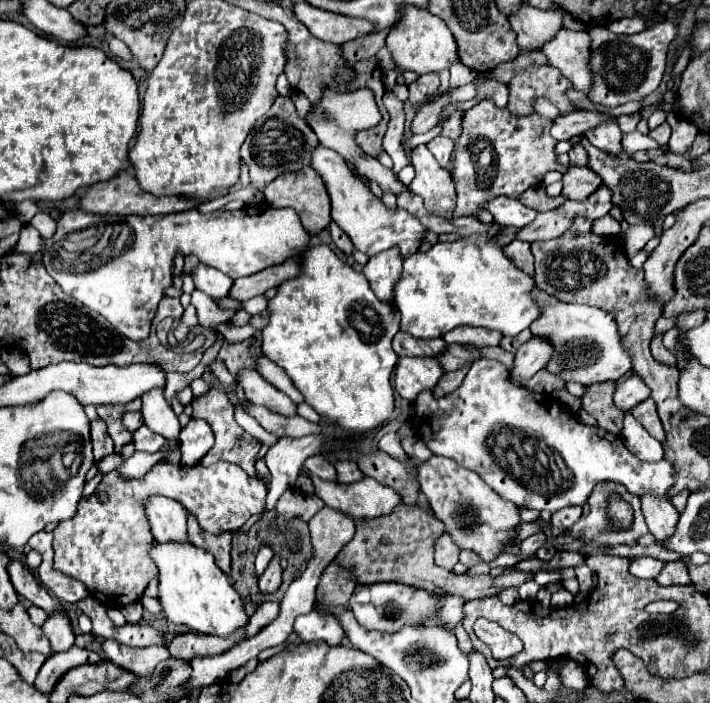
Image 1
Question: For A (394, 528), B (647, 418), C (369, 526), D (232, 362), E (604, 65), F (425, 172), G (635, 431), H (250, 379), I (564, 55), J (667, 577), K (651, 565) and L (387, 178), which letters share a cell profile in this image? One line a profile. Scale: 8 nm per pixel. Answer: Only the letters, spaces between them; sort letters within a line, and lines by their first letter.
A C
B
D
E
F
G
H
I
J
K
L

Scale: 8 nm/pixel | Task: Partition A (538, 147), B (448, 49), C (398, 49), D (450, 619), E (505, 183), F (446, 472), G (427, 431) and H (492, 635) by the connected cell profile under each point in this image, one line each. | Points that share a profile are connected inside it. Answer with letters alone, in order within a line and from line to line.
A E
B C
D
F
G
H

